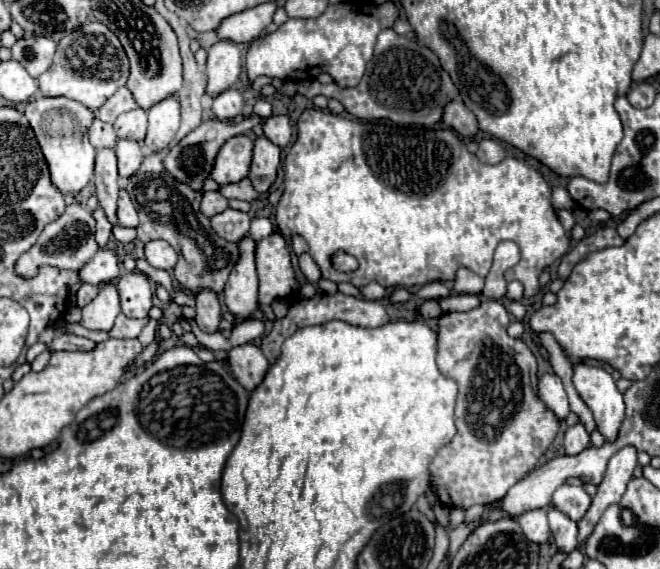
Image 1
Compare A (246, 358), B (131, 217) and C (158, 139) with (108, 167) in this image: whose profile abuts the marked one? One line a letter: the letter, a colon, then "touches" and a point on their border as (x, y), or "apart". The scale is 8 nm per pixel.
A: apart
B: touches (116, 206)
C: apart

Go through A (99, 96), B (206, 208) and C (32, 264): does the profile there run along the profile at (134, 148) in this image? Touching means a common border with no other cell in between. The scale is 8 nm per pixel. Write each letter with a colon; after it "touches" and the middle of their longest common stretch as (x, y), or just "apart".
A: apart
B: apart
C: apart

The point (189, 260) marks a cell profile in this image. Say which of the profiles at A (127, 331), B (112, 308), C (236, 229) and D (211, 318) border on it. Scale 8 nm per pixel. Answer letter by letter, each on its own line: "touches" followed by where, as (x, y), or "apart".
A: apart
B: apart
C: touches (219, 235)
D: touches (207, 289)

